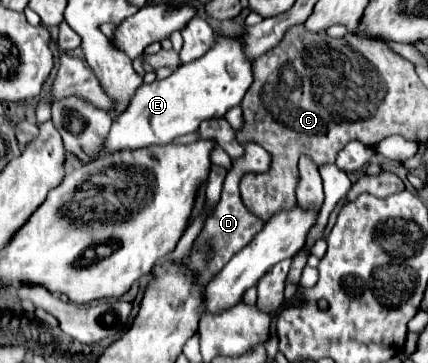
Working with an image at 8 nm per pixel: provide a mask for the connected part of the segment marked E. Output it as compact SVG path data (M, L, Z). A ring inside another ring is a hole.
M217 36L215 46L191 64L177 68L171 76L139 86L129 106L113 120L103 150L135 150L153 144L169 144L177 136L195 132L203 120L223 118L229 108L239 106L251 84L251 60L245 58L239 38Z

